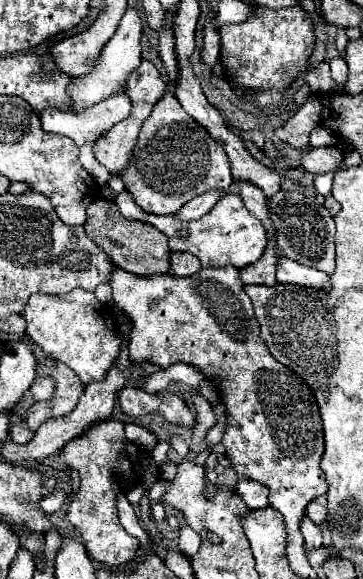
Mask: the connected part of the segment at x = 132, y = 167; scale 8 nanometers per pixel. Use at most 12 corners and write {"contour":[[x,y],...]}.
{"contour":[[170,92],[120,176],[150,214],[230,190],[224,148]]}

